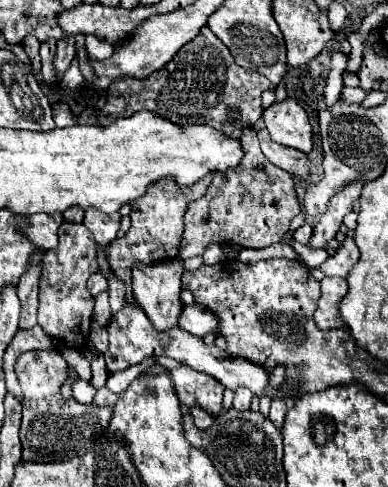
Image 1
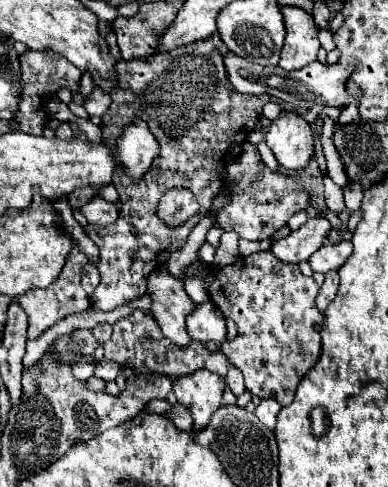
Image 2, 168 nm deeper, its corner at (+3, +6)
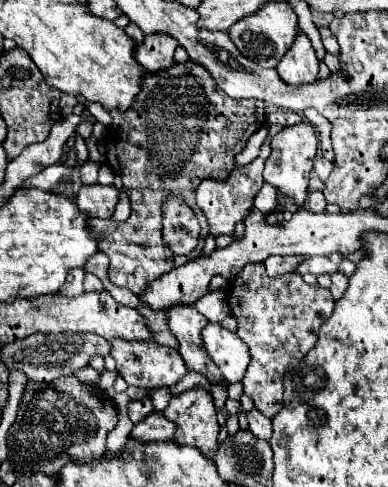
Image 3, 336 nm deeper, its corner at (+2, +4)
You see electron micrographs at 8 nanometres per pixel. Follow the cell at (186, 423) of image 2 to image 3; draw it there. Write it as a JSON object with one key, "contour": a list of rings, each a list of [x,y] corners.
{"contour":[[[151,413],[141,423],[133,425],[131,439],[141,439],[143,443],[169,441],[169,437],[173,437],[173,429],[175,429],[175,423],[167,421],[161,413]]]}

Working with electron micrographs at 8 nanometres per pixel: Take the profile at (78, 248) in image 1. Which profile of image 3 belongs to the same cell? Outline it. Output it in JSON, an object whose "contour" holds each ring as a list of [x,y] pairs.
{"contour":[[[81,269],[69,271],[67,281],[65,281],[65,285],[61,287],[59,293],[65,295],[65,297],[77,297],[77,295],[81,295],[83,293],[83,275],[85,275],[85,271],[81,271]]]}

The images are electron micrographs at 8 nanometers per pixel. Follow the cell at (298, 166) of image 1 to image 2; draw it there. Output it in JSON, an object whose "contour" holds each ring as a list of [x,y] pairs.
{"contour":[[[260,141],[260,143],[258,143],[258,151],[260,151],[262,161],[264,161],[264,163],[266,163],[270,169],[274,169],[274,167],[276,167],[276,157],[274,157],[272,149],[268,149],[266,141]]]}

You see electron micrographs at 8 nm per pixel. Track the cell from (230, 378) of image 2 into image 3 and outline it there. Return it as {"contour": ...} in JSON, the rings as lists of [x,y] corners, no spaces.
{"contour":[[[209,323],[201,335],[209,357],[221,369],[227,383],[241,381],[249,367],[249,349],[243,339],[237,333],[223,329],[219,323]]]}

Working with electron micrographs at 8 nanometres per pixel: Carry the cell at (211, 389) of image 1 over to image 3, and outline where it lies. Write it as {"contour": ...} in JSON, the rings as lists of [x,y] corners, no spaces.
{"contour":[[[195,387],[195,389],[189,389],[189,391],[183,391],[179,395],[175,395],[169,405],[165,407],[163,415],[175,423],[175,435],[173,435],[173,441],[175,443],[181,443],[181,445],[191,445],[191,447],[197,447],[205,457],[213,457],[213,451],[219,447],[217,443],[217,435],[219,435],[219,423],[217,423],[217,413],[215,413],[215,405],[213,405],[213,397],[201,389],[201,387]]]}

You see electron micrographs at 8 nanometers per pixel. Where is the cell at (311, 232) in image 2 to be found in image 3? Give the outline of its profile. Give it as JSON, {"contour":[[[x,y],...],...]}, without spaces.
{"contour":[[[269,257],[263,261],[265,271],[269,277],[277,277],[277,275],[285,275],[295,271],[295,267],[303,261],[303,257]]]}

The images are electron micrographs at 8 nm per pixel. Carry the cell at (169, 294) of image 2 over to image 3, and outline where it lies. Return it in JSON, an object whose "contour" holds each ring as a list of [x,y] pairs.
{"contour":[[[193,305],[171,307],[167,315],[169,315],[169,329],[181,345],[179,353],[181,353],[185,365],[189,367],[189,371],[203,373],[209,379],[209,383],[213,383],[213,385],[227,385],[219,367],[209,359],[209,355],[203,347],[201,331],[203,331],[205,323],[209,323],[209,321]]]}

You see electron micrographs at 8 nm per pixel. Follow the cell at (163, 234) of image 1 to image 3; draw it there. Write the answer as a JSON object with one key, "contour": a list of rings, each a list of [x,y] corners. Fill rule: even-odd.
{"contour":[[[189,61],[185,65],[177,63],[169,67],[167,71],[157,71],[157,73],[147,73],[141,85],[141,91],[135,99],[135,103],[125,111],[111,111],[113,123],[107,127],[103,143],[107,143],[107,163],[115,173],[123,177],[123,189],[127,189],[127,197],[131,201],[131,215],[127,221],[119,223],[113,219],[91,219],[89,225],[95,233],[101,233],[103,239],[99,241],[99,251],[103,251],[109,259],[109,279],[117,287],[127,287],[135,295],[139,295],[153,279],[159,275],[181,267],[189,259],[195,259],[201,255],[203,239],[209,235],[207,219],[203,211],[195,203],[195,189],[201,183],[203,177],[213,177],[213,179],[225,179],[233,169],[235,169],[235,155],[245,149],[247,139],[265,125],[265,107],[257,99],[233,99],[213,83],[213,77],[205,67]],[[175,193],[195,211],[197,217],[201,217],[201,237],[199,245],[189,253],[189,257],[179,257],[169,247],[165,245],[161,237],[161,207],[169,195]]]}

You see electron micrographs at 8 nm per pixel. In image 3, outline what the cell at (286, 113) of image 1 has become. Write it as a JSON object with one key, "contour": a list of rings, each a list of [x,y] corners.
{"contour":[[[297,123],[279,131],[271,141],[271,155],[265,163],[263,179],[265,183],[273,185],[285,197],[293,199],[295,203],[303,205],[307,201],[307,187],[309,187],[309,173],[313,169],[313,159],[317,155],[317,133],[309,123]]]}

